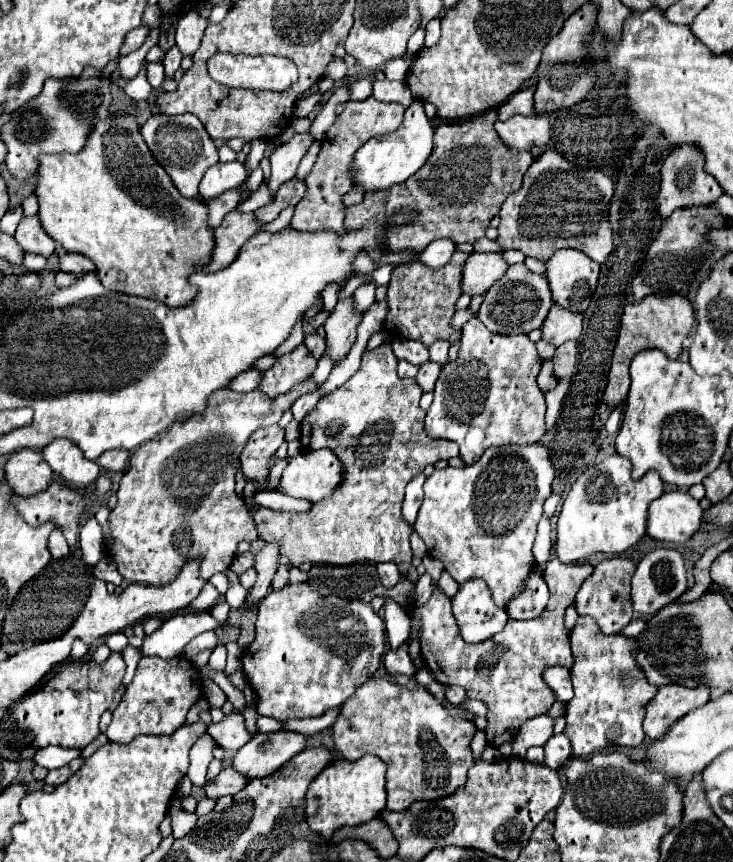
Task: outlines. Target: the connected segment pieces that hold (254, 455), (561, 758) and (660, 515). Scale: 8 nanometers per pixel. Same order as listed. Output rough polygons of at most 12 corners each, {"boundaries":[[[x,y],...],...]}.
{"boundaries":[[[281,426],[259,428],[241,454],[245,480],[269,488],[269,462],[285,438]],[[555,734],[545,744],[545,764],[557,770],[573,748],[565,734]],[[687,492],[649,506],[647,534],[685,544],[701,530],[703,508]]]}

